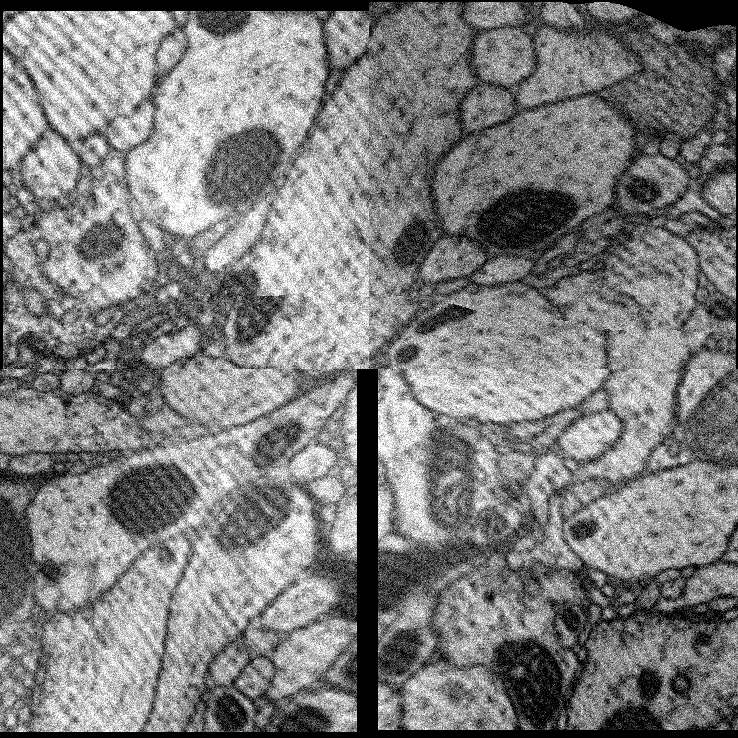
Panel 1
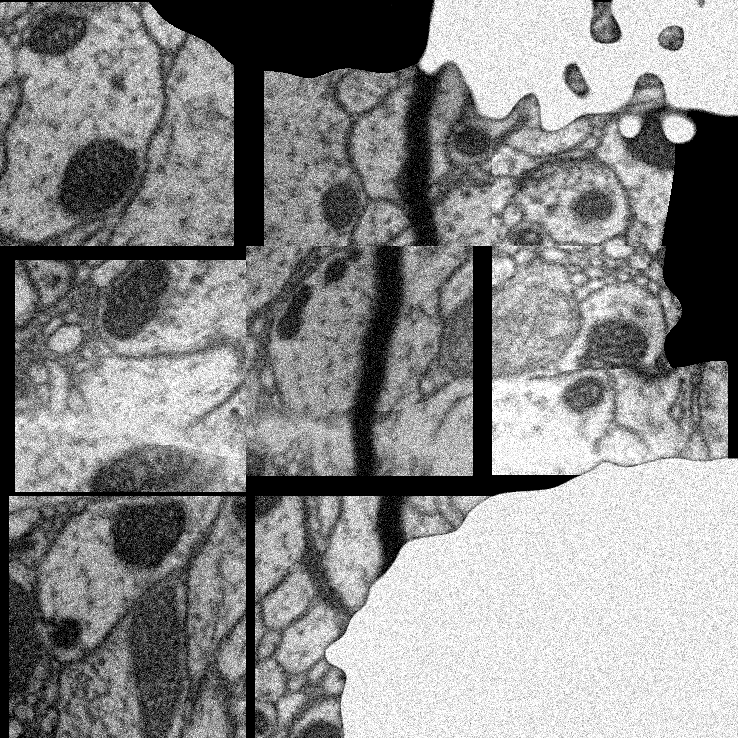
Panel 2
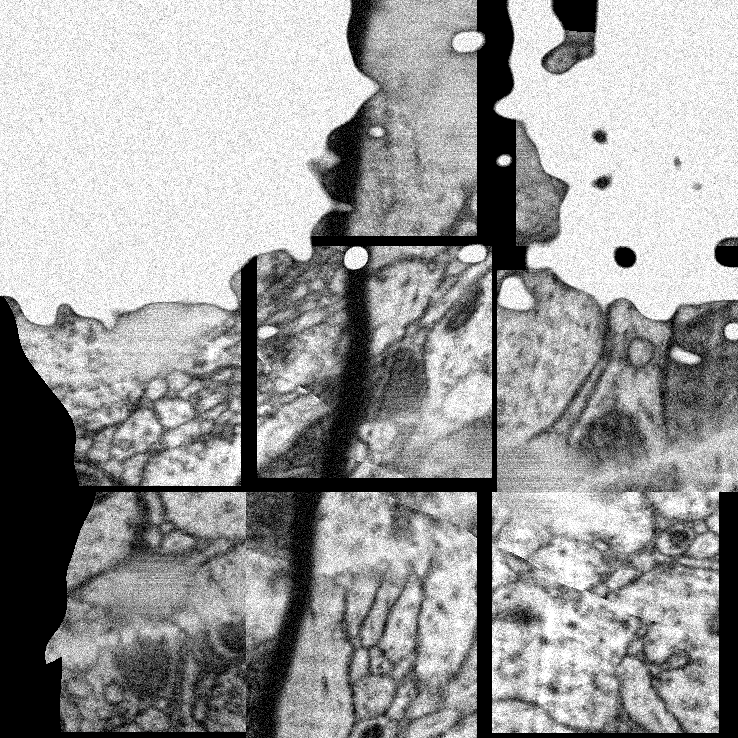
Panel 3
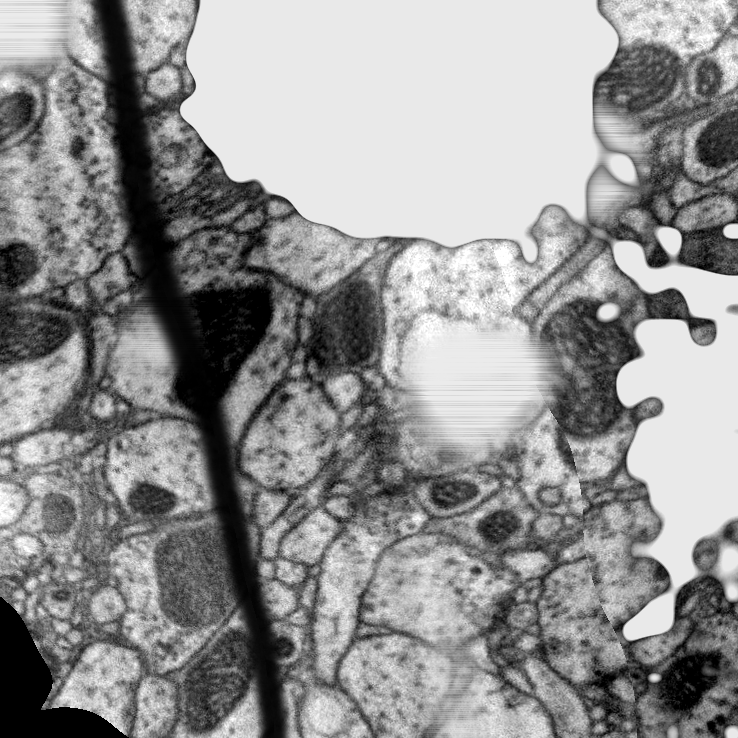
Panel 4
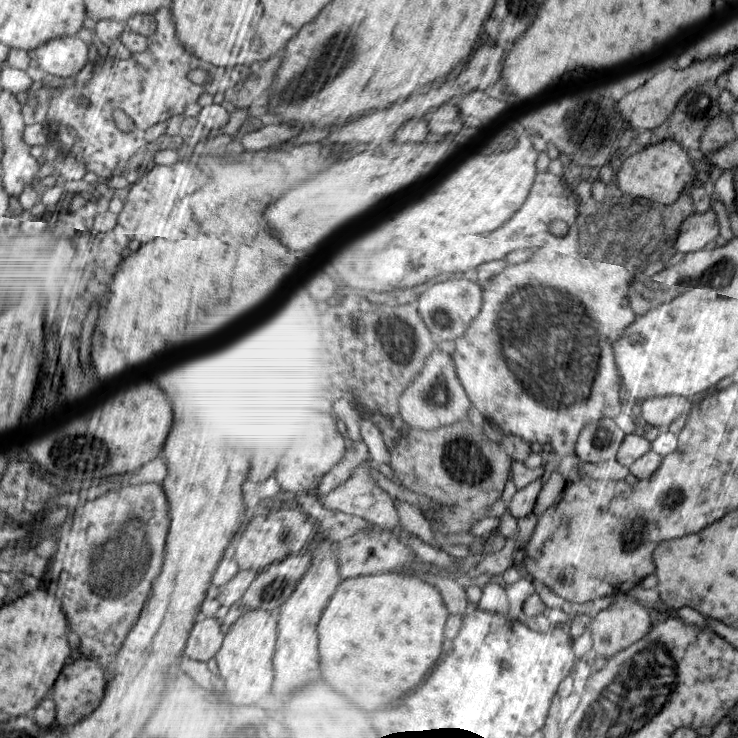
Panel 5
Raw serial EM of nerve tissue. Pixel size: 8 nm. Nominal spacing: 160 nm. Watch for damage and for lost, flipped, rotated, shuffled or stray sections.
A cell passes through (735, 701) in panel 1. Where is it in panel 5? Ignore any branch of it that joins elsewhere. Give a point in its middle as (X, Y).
(602, 538)

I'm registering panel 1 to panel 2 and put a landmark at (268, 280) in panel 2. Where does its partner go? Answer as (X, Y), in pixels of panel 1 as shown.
(398, 311)

